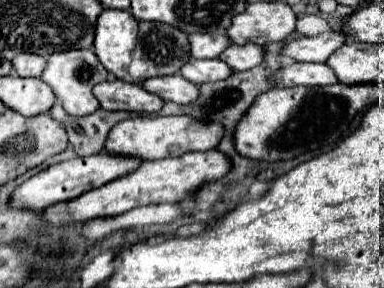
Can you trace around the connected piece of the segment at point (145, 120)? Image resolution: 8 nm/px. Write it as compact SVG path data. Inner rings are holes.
M189 115L179 117L133 117L117 123L103 145L109 155L123 155L135 159L165 159L179 157L189 151L209 151L217 147L217 139L221 139L221 127L213 127L213 123L201 123Z

